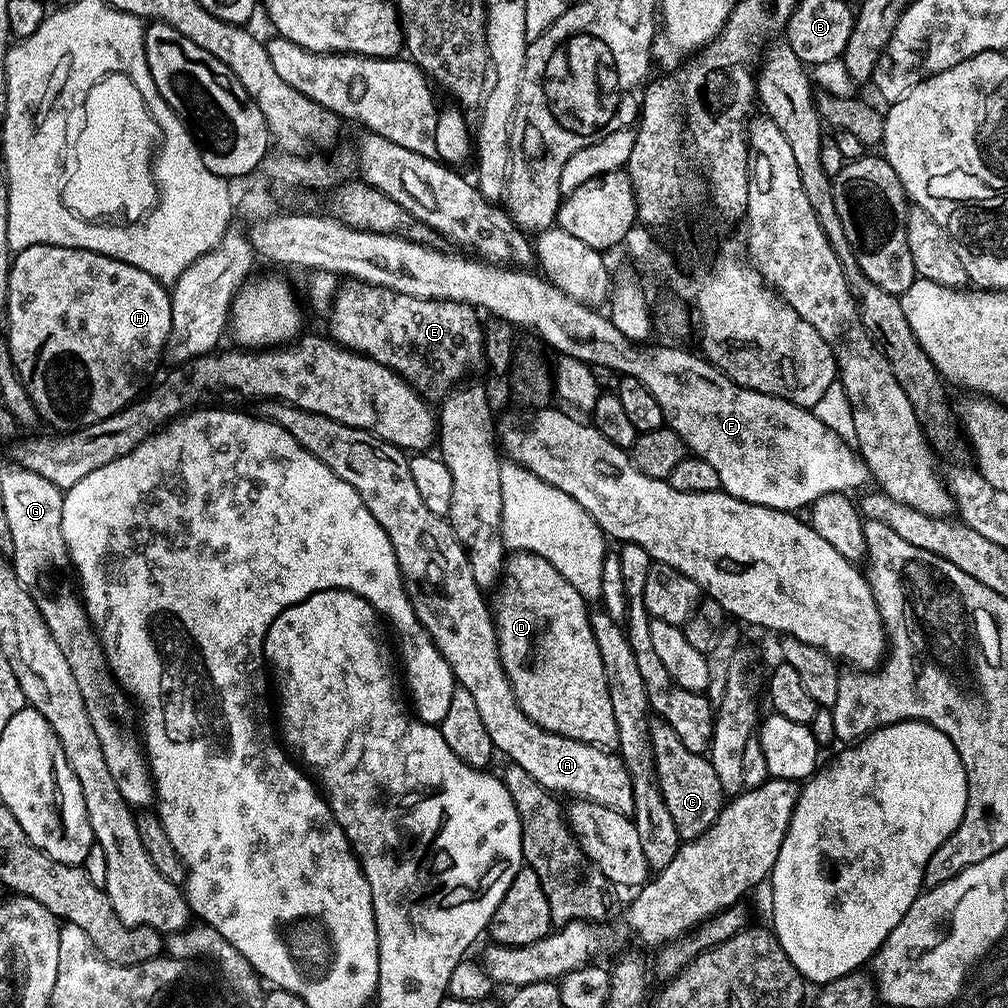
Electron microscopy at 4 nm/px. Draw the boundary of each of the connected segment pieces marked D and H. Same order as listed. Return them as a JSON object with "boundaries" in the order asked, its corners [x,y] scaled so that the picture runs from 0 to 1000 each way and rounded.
{"boundaries":[[[[526,548],[505,551],[498,574],[491,584],[490,614],[492,635],[496,638],[496,656],[508,682],[514,700],[530,717],[573,736],[607,740],[613,734],[613,720],[602,688],[597,649],[590,636],[581,594],[542,556]]],[[[35,242],[30,244],[26,248],[15,251],[11,255],[10,265],[8,267],[8,301],[6,303],[6,309],[8,309],[8,330],[6,330],[6,336],[9,343],[9,349],[13,355],[13,363],[16,365],[16,370],[20,374],[20,379],[24,381],[25,386],[28,389],[29,395],[32,397],[34,404],[39,409],[41,418],[46,422],[49,421],[49,426],[55,427],[57,430],[69,430],[77,425],[87,424],[91,420],[95,420],[98,417],[109,415],[114,409],[119,409],[122,405],[127,404],[140,392],[139,384],[146,379],[151,373],[151,368],[159,361],[159,353],[164,352],[167,343],[167,332],[169,331],[169,315],[171,314],[171,296],[168,287],[154,278],[149,272],[145,272],[141,268],[137,268],[133,264],[129,264],[125,260],[120,258],[114,258],[108,254],[102,254],[96,250],[90,250],[89,248],[81,248],[80,246],[66,246],[65,244],[54,244],[53,242]]]]}

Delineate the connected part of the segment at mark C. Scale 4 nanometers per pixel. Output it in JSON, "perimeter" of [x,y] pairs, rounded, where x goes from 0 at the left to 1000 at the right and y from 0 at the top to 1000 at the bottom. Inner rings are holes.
{"perimeter":[[[648,717],[644,734],[648,740],[651,775],[661,796],[661,804],[665,804],[665,812],[669,812],[676,834],[692,831],[710,814],[720,797],[720,787],[712,768],[708,768],[706,755],[701,749],[681,744],[664,718]]]}

